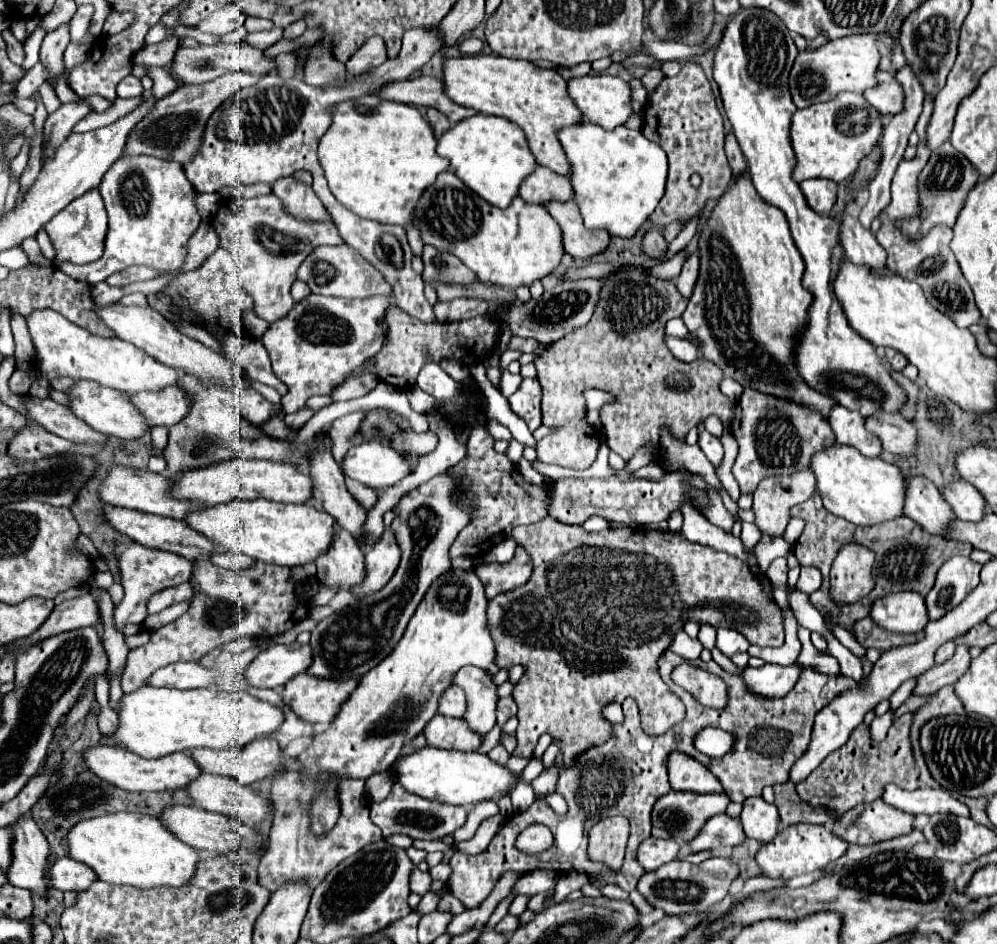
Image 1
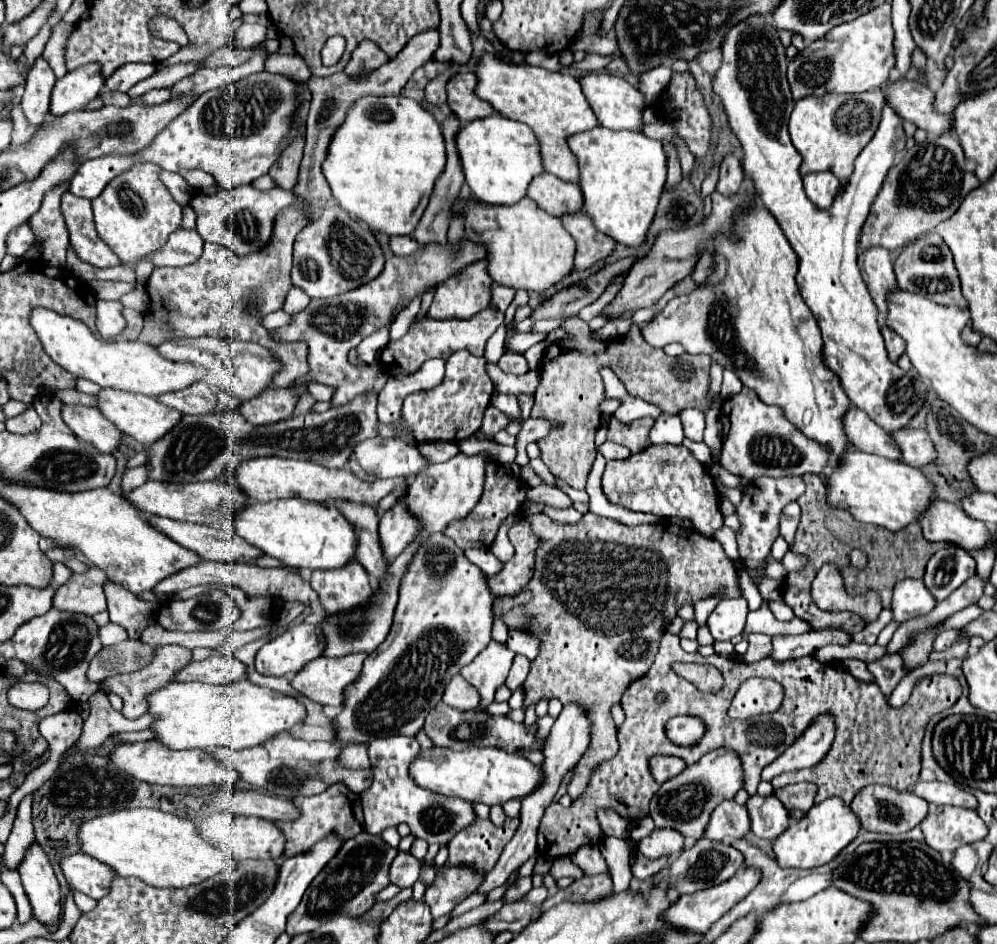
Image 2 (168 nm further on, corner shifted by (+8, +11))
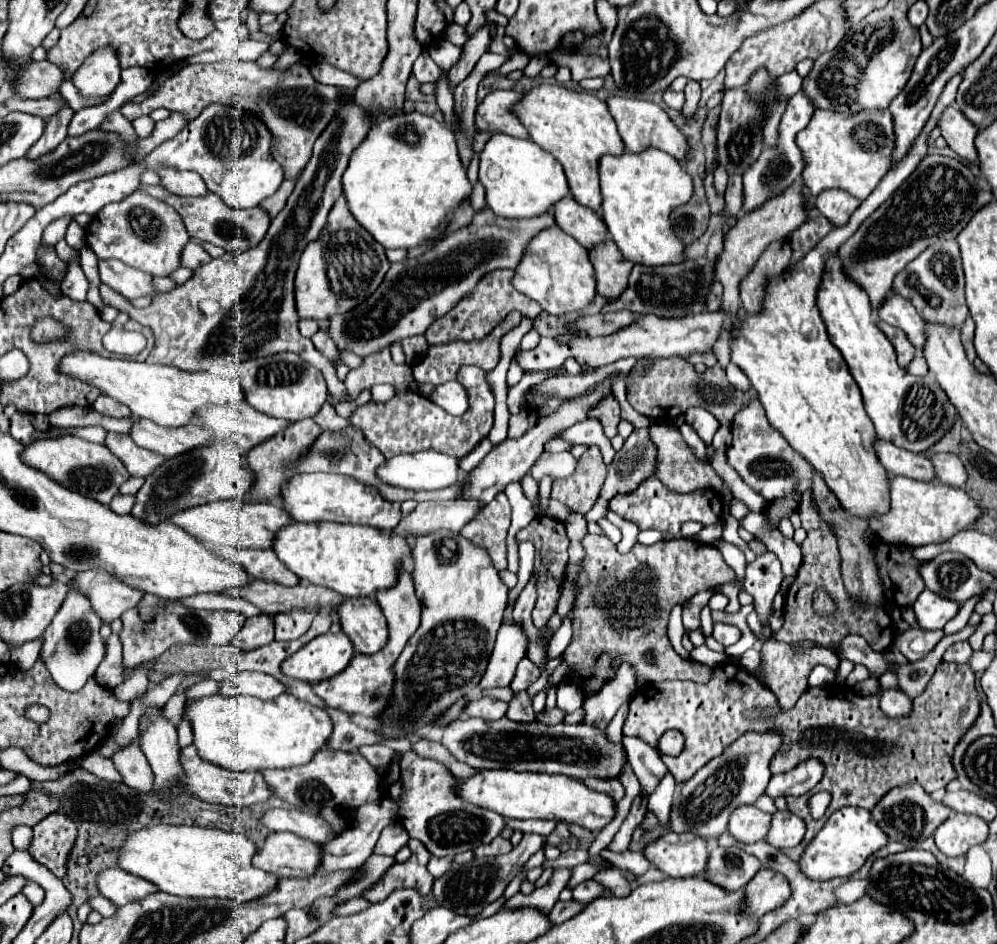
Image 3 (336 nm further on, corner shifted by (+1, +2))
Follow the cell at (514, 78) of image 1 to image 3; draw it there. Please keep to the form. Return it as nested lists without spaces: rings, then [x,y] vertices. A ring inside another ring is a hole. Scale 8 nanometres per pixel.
[[[542,83],[526,91],[524,97],[514,103],[512,113],[528,129],[530,139],[560,161],[572,197],[578,203],[598,211],[602,205],[602,195],[598,187],[598,159],[604,153],[620,155],[624,151],[624,143],[616,131],[616,123],[606,103],[590,93],[578,93],[556,83]]]

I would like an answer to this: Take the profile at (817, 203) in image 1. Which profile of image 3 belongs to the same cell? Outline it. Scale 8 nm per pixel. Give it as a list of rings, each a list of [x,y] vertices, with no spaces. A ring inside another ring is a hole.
[[[826,189],[816,197],[818,211],[828,217],[834,225],[848,223],[850,215],[858,209],[860,199],[852,197],[848,191],[842,189]]]

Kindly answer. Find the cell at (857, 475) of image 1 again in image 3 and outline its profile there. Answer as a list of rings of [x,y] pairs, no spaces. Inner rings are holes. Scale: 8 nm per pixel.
[[[888,475],[890,485],[890,511],[882,515],[872,515],[868,519],[870,529],[884,541],[898,545],[928,545],[942,543],[954,533],[968,529],[978,517],[980,509],[976,503],[958,487],[942,485],[938,481],[914,481],[900,475]]]

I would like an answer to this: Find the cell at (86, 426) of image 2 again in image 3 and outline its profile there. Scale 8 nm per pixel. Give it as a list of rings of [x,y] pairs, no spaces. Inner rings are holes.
[[[112,431],[106,433],[104,445],[110,449],[112,455],[116,455],[124,463],[124,467],[128,469],[130,475],[148,477],[150,471],[154,471],[154,467],[158,467],[166,461],[162,455],[138,447],[130,439],[130,435],[124,435],[124,433],[112,433]]]

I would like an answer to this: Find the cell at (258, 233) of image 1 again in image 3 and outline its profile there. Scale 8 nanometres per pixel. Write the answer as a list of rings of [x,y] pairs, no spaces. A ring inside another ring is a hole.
[[[142,187],[142,189],[150,191],[150,195],[154,195],[156,199],[162,199],[164,203],[176,207],[176,211],[184,219],[184,225],[186,225],[190,237],[210,241],[218,247],[224,247],[226,251],[232,251],[232,253],[242,253],[250,247],[256,247],[264,239],[264,235],[270,227],[270,215],[262,207],[250,207],[250,209],[240,211],[240,209],[228,207],[214,193],[208,193],[204,197],[178,197],[178,195],[168,193],[164,187]]]

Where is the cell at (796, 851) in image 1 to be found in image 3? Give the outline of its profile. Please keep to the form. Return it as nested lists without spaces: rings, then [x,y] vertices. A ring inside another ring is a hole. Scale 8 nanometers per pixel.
[[[842,807],[828,817],[824,827],[818,831],[818,835],[804,847],[798,865],[806,877],[816,881],[826,881],[834,877],[850,877],[864,865],[864,861],[874,851],[884,847],[886,841],[888,837],[884,835],[884,831],[876,823],[872,823],[870,811],[860,807]]]

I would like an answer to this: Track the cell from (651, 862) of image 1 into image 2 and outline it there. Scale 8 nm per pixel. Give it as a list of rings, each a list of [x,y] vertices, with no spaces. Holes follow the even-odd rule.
[[[655,828],[649,836],[637,842],[637,850],[647,858],[661,858],[679,854],[685,846],[685,836],[673,828]]]

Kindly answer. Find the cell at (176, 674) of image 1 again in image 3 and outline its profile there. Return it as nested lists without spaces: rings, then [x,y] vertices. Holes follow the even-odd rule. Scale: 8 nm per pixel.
[[[242,671],[236,673],[232,679],[226,679],[220,683],[220,695],[252,695],[260,699],[274,699],[276,695],[284,693],[284,687],[280,681],[266,673],[258,671]]]

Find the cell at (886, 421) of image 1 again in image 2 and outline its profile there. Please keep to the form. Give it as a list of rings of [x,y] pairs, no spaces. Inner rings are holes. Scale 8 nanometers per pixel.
[[[903,428],[891,434],[903,452],[903,462],[913,468],[923,468],[935,462],[935,446],[925,430]]]

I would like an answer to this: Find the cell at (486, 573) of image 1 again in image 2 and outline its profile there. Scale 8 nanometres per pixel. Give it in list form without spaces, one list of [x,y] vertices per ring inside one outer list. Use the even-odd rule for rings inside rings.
[[[525,518],[515,522],[515,556],[505,564],[505,568],[489,578],[493,596],[515,596],[531,580],[535,566],[535,550],[539,540],[535,538],[531,524]]]

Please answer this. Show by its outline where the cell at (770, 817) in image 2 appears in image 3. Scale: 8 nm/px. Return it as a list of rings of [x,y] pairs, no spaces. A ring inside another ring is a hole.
[[[776,811],[772,815],[772,825],[766,839],[770,845],[784,849],[784,847],[800,845],[804,833],[806,833],[806,827],[800,817],[796,817],[790,811]]]

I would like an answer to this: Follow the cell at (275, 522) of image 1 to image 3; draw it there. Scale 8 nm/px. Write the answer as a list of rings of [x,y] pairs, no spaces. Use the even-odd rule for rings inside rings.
[[[288,523],[274,537],[272,545],[278,559],[302,581],[330,587],[342,597],[368,597],[376,589],[394,585],[396,569],[410,553],[404,537],[362,525],[342,523]]]

